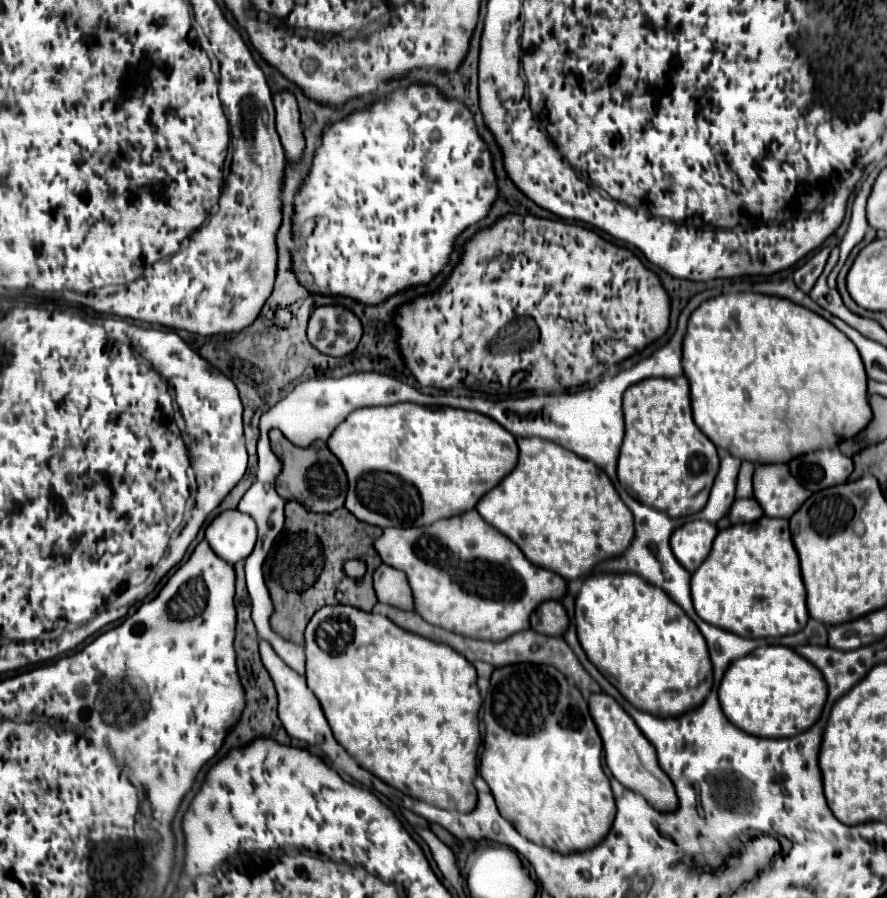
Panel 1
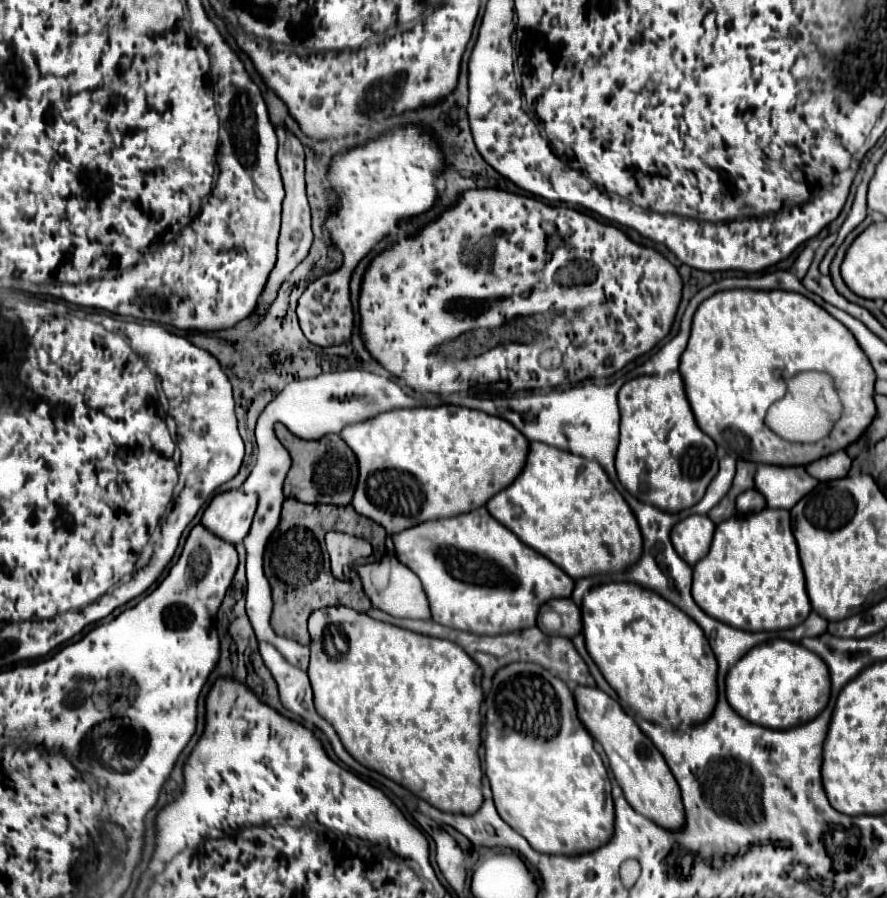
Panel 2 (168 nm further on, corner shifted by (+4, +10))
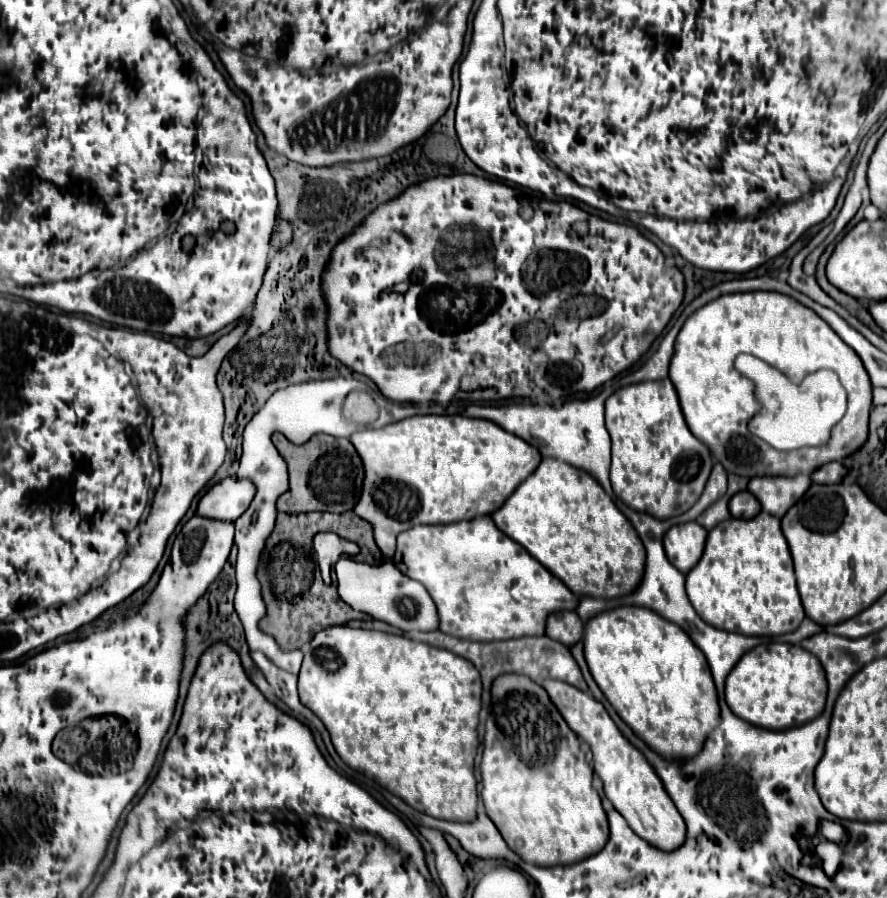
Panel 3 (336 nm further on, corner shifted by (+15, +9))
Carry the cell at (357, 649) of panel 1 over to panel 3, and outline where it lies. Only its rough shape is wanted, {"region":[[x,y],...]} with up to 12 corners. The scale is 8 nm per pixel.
{"region":[[316,633],[300,701],[350,769],[476,819],[482,683],[402,635]]}

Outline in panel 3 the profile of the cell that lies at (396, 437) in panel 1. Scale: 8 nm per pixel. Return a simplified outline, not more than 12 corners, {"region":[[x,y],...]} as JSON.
{"region":[[484,419],[350,437],[354,513],[396,535],[492,515],[540,451]]}

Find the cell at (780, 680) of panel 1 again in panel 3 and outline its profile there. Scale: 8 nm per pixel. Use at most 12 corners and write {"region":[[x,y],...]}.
{"region":[[758,645],[726,679],[744,721],[790,729],[826,705],[800,645]]}

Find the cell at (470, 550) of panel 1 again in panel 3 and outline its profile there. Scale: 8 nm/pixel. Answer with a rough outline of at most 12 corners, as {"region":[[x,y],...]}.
{"region":[[490,517],[402,531],[440,631],[544,635],[580,601]]}

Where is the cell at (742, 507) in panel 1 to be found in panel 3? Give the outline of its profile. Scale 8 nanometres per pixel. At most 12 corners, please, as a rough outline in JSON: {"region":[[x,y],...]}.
{"region":[[750,491],[730,499],[730,513],[738,519],[752,519],[760,503]]}

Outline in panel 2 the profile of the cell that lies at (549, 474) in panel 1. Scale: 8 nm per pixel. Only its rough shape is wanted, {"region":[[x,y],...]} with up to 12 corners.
{"region":[[529,442],[485,506],[571,578],[643,544],[599,462]]}

